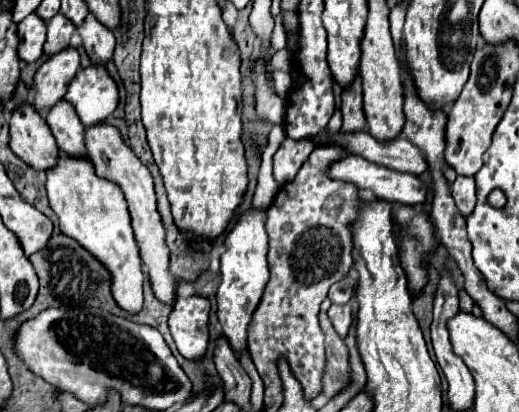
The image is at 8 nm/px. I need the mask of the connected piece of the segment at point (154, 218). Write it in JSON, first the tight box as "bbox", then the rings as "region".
{"bbox":[84,123,176,303],"region":[[[98,123],[98,125],[86,127],[84,143],[88,149],[88,157],[96,167],[96,173],[100,177],[106,177],[106,179],[118,183],[124,191],[124,197],[128,201],[128,211],[132,217],[132,225],[134,225],[134,235],[140,243],[140,255],[142,255],[144,265],[148,267],[152,289],[154,289],[156,297],[162,303],[174,303],[176,277],[168,271],[168,247],[164,243],[164,227],[162,227],[160,215],[156,211],[154,183],[152,183],[150,171],[146,169],[146,165],[142,165],[142,161],[134,155],[134,151],[124,143],[118,127],[114,127],[114,125]]]}

